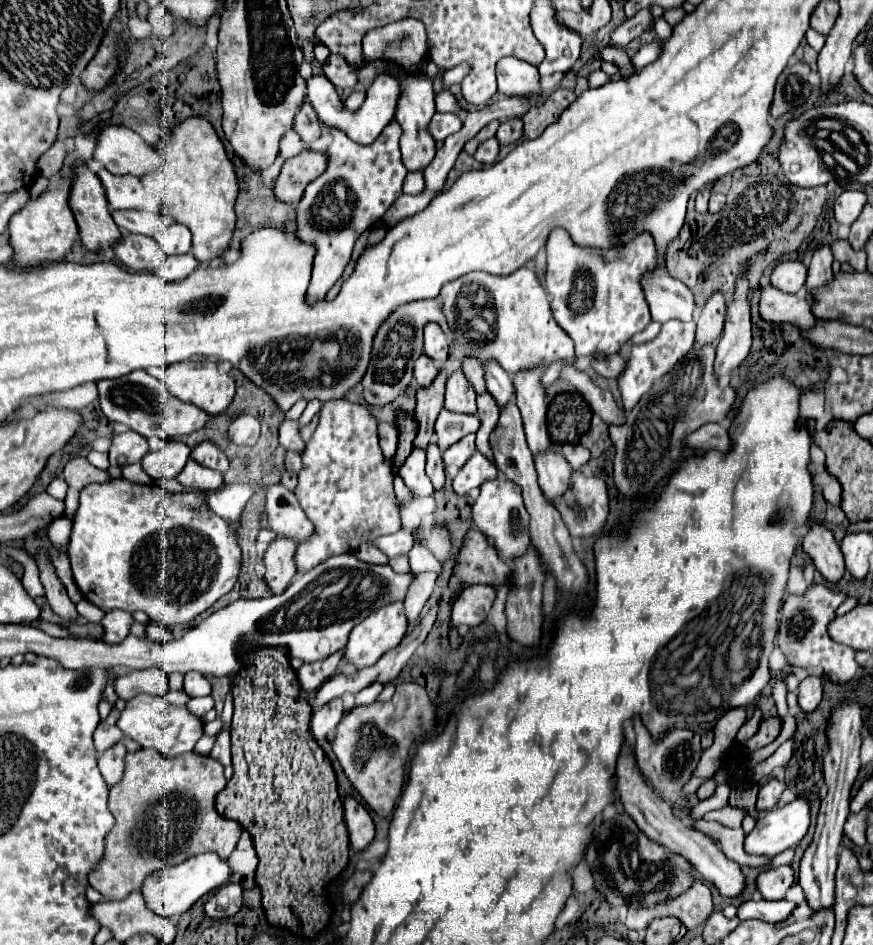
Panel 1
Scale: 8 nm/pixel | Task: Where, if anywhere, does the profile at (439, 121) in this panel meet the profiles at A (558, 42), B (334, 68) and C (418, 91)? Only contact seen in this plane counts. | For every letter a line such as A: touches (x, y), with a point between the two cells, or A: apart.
A: apart
B: apart
C: touches (428, 127)

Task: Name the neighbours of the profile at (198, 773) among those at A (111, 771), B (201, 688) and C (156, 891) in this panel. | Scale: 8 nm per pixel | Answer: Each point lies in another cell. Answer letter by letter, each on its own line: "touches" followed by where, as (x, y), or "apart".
A: touches (123, 771)
B: apart
C: touches (181, 862)

